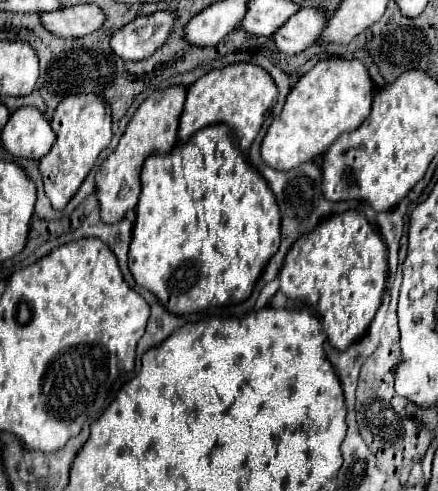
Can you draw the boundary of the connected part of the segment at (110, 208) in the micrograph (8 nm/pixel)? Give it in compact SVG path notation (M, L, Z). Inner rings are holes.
M169 87L163 91L155 91L149 95L141 107L135 111L133 119L129 121L117 149L103 161L101 169L95 175L99 205L101 205L101 219L107 225L113 225L125 217L127 211L137 207L139 189L141 189L141 167L149 155L165 155L177 143L177 127L179 117L185 103L185 87Z

